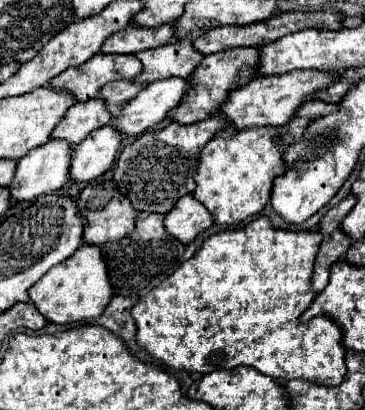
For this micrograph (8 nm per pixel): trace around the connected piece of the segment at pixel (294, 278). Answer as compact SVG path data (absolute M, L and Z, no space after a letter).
M265 216L255 218L245 228L223 230L209 236L193 258L183 262L163 284L133 304L131 316L137 326L135 340L139 348L171 370L207 374L251 366L277 382L303 378L319 386L339 386L345 376L345 348L339 326L327 316L319 316L307 324L299 322L299 316L315 298L309 280L319 244L319 232L277 230Z

